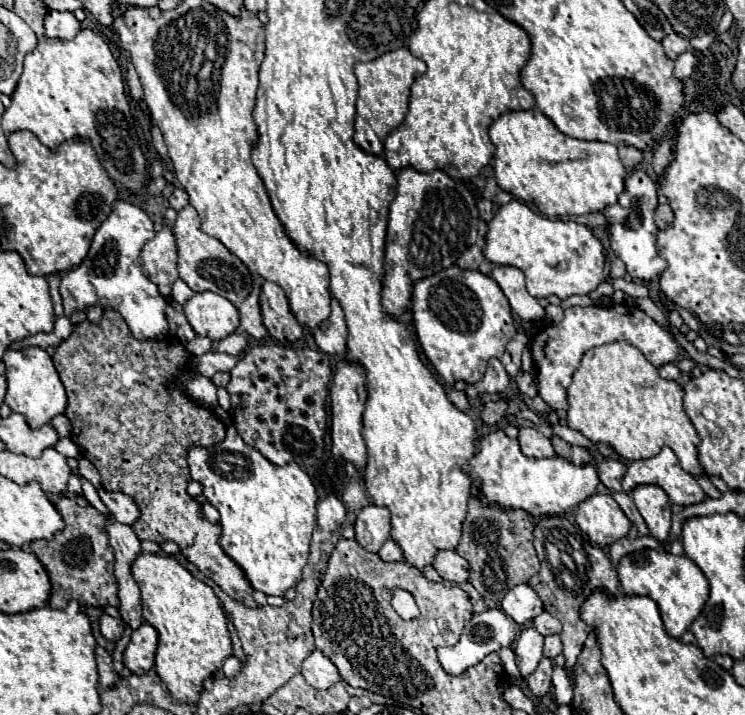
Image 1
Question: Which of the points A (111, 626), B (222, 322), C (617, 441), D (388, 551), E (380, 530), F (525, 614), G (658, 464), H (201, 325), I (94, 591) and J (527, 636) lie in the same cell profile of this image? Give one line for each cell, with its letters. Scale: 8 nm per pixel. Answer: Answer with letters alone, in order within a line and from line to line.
A
B H
C
D
E
F
G
I
J

